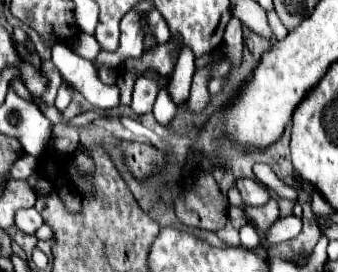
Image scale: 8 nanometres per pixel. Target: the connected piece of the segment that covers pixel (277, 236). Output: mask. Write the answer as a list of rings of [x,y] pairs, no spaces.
[[[294,215],[280,217],[271,228],[268,229],[266,236],[270,244],[277,244],[297,236],[301,228],[302,221],[300,218]]]

